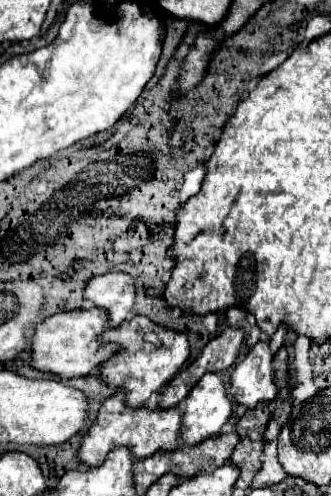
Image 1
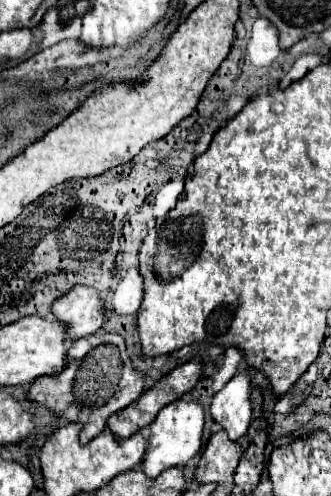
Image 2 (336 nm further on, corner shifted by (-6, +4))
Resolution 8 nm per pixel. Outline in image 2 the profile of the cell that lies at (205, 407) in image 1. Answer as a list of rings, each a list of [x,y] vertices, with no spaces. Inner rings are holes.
[[[178,398],[176,402],[164,406],[158,412],[156,420],[148,426],[148,444],[140,470],[148,478],[156,478],[160,472],[168,468],[186,466],[186,462],[194,458],[202,448],[202,428],[204,428],[204,408],[196,400]]]

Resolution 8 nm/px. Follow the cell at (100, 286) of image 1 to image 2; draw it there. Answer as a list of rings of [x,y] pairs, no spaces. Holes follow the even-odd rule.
[[[76,286],[52,304],[52,314],[66,326],[68,338],[90,336],[104,324],[104,306],[98,292],[88,286]]]

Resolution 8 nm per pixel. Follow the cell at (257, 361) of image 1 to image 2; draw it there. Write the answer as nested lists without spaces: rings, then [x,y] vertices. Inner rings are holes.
[[[240,370],[218,394],[214,394],[210,414],[214,422],[218,422],[228,438],[240,440],[252,418],[252,406],[250,406],[250,378],[244,370]]]

